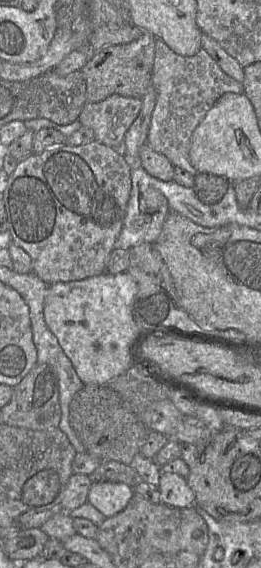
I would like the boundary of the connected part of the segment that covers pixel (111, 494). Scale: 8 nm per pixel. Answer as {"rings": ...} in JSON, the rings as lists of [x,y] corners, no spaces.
{"rings":[[[122,482],[92,483],[87,500],[106,518],[121,512],[134,496],[133,488]]]}

